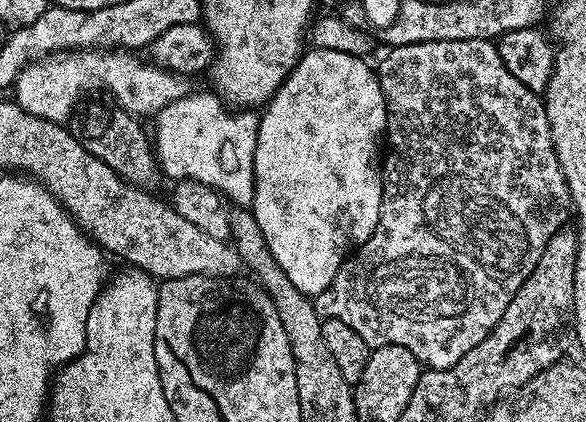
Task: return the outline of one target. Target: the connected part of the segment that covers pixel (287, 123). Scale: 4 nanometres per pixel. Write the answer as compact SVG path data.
M308 47L303 55L295 61L295 69L287 75L285 82L273 94L273 98L262 109L257 130L255 154L255 193L250 202L251 213L257 218L257 226L261 226L261 234L281 270L285 270L285 278L297 286L309 298L320 296L333 282L337 270L341 270L344 260L352 251L365 243L377 230L377 222L381 218L383 205L383 173L381 171L381 145L387 131L387 103L379 85L376 69L367 65L362 56L341 53L339 50Z

